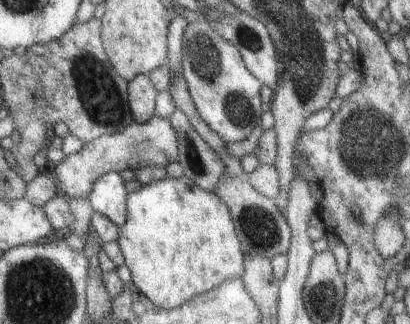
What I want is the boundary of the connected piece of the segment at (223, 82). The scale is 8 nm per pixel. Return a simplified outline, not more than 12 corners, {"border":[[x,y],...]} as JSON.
{"border":[[208,19],[188,23],[182,74],[222,141],[259,132],[261,83]]}

